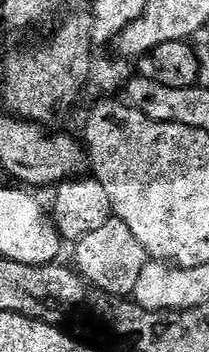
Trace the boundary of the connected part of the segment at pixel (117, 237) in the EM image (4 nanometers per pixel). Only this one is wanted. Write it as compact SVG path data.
M115 216L102 228L90 232L90 236L82 236L82 240L75 243L76 262L75 269L89 287L101 290L104 294L113 294L116 300L124 300L135 295L138 288L138 278L142 276L142 268L146 268L149 256L146 248L138 244L134 232L122 224Z

